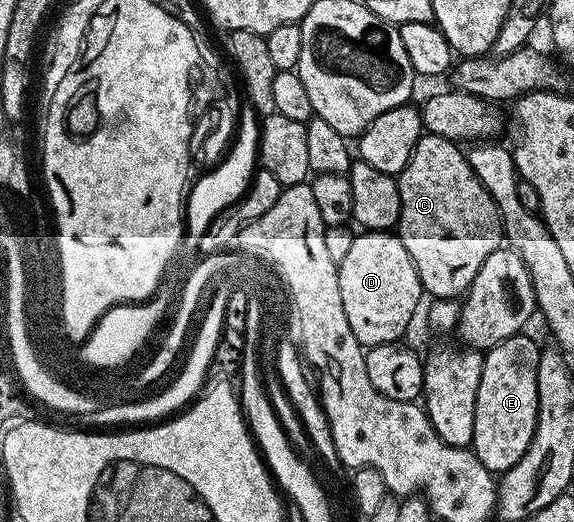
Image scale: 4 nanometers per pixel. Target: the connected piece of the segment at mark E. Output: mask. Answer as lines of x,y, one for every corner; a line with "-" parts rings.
527,334
510,336
505,338
505,342
486,349
481,366
481,386
477,386
477,410
473,414
471,448
492,474
508,472
519,461
521,454
529,450
537,422
537,366
540,351
540,345
535,345

